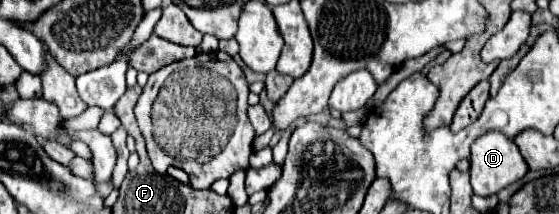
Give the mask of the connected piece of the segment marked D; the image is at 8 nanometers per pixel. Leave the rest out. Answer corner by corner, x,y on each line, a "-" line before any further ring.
488,131
486,135
478,137
472,143
472,157
470,157
470,185
474,195
494,195
500,189
504,189
506,185
522,179
528,171
526,161
522,159
516,143
510,137
504,137
498,131

